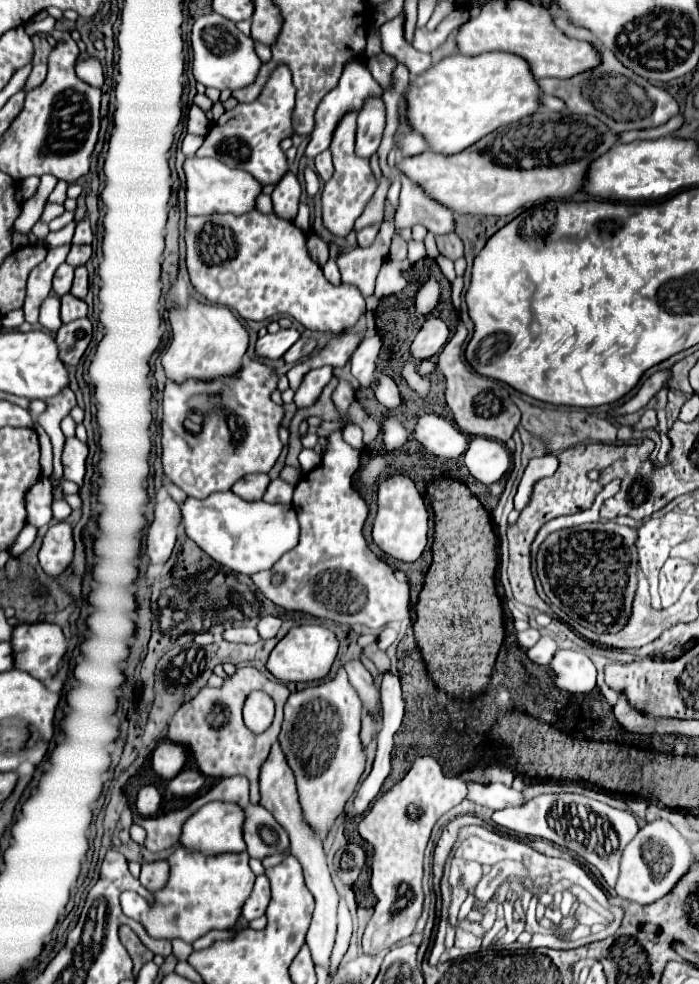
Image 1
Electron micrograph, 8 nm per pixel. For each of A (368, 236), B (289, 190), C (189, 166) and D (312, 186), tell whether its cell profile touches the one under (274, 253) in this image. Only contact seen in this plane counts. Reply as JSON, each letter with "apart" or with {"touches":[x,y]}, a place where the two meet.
{"A":"apart","B":{"touches":[282,218]},"C":{"touches":[221,213]},"D":"apart"}

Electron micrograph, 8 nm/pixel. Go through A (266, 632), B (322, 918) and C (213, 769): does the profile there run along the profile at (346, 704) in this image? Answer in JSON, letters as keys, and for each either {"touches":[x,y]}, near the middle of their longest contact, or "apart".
{"A":"apart","B":{"touches":[297,792]},"C":{"touches":[283,717]}}

